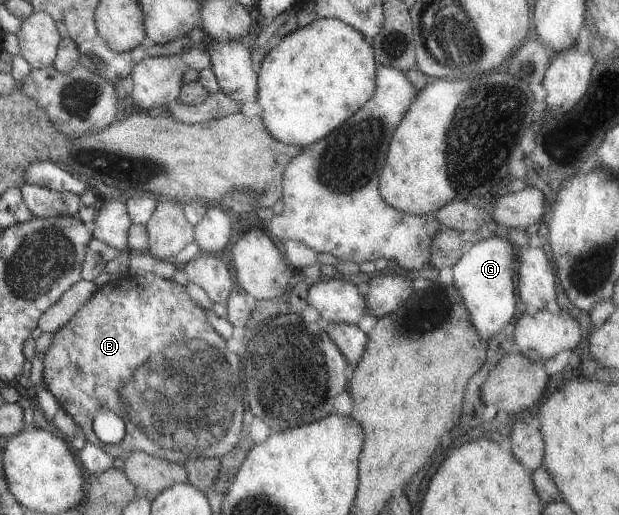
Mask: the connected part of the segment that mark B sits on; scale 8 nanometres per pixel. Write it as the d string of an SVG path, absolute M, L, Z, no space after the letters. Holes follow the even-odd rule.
M125 273L97 287L71 320L52 334L52 343L43 352L42 384L81 428L86 440L113 458L123 461L132 452L141 451L182 465L195 454L221 458L237 444L243 424L243 390L229 386L229 382L237 382L229 380L229 366L237 370L237 364L239 358L227 350L224 340L209 326L204 310L189 299L184 286L155 273ZM98 408L109 408L123 419L124 433L119 442L102 443L93 434L91 420Z

